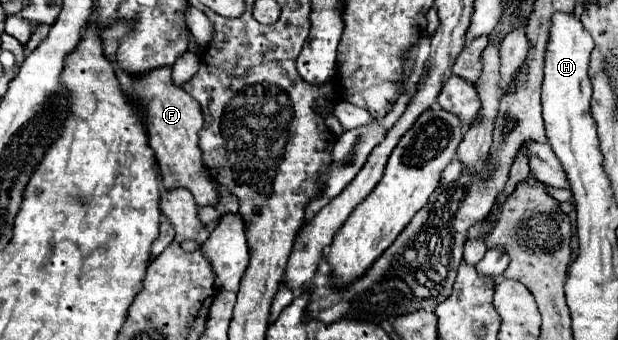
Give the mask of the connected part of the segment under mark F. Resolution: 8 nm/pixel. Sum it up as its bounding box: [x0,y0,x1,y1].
[118,69,218,207]

